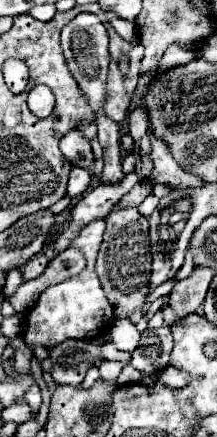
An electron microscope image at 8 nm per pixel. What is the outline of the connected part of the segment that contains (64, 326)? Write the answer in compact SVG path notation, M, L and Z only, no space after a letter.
M95 220L89 222L87 226L83 226L83 230L79 230L79 234L71 240L69 248L75 248L79 252L83 252L87 266L79 276L73 276L61 284L53 284L47 290L41 292L37 304L25 314L27 316L27 328L25 328L25 342L31 348L31 352L37 346L43 346L47 350L53 350L53 346L57 342L63 342L66 339L89 339L96 338L107 332L107 322L109 328L113 324L113 306L107 302L105 292L99 284L99 278L95 274L95 258L97 258L97 250L101 246L101 236L105 230L105 220Z

